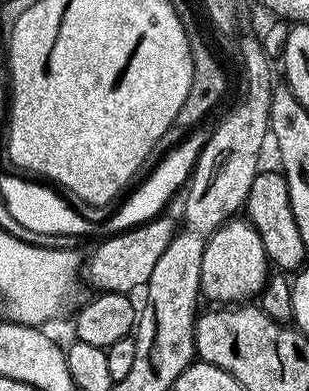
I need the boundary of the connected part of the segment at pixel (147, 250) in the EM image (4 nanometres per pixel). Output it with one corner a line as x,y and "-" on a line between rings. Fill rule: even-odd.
157,217
150,222
141,226
133,227
130,230
122,231
118,234
111,234
109,237
103,238
104,241
90,255
90,260
84,263
84,279
91,283
95,288
95,292
101,293
111,291
112,293
120,293
121,295
133,292
133,287
138,289
145,288
146,282
152,277
152,269
156,269
156,261
160,261
160,257
164,253
164,249
168,249
168,245
172,241
176,230
176,223
165,217

